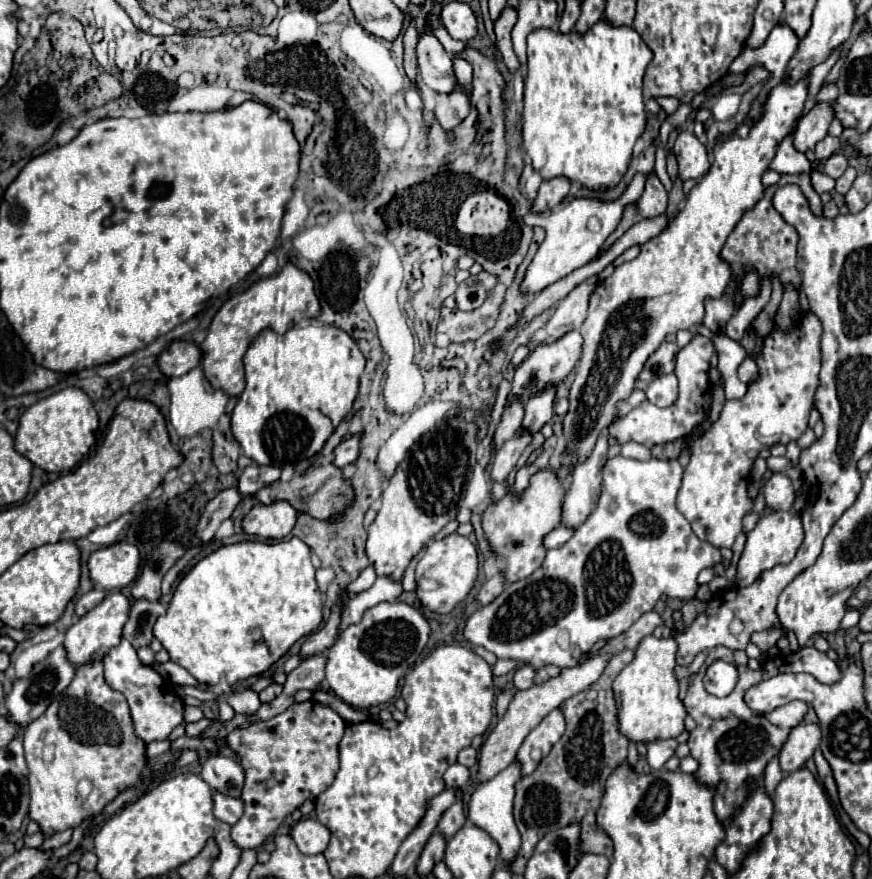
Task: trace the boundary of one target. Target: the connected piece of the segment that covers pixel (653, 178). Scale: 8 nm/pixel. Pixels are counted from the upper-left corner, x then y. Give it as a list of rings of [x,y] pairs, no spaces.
[[[652,170],[650,174],[646,174],[646,188],[638,200],[640,214],[644,218],[660,216],[666,212],[666,202],[668,202],[668,192],[666,192],[664,184],[660,182],[660,178],[656,176],[656,172]]]

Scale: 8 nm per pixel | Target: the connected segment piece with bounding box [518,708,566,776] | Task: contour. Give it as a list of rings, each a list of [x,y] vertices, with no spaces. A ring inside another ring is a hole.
[[[560,708],[552,710],[544,720],[526,736],[518,750],[518,760],[522,762],[522,774],[528,776],[536,770],[540,758],[532,758],[534,752],[538,752],[542,758],[550,752],[550,748],[562,738],[566,730],[566,720]]]

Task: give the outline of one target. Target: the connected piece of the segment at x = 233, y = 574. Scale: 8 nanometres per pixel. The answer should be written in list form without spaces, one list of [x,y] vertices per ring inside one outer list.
[[[300,538],[280,542],[238,542],[222,546],[202,558],[176,586],[168,612],[154,624],[154,636],[168,650],[170,660],[186,668],[198,682],[242,682],[266,672],[302,636],[322,622],[322,594],[314,580],[310,548]]]

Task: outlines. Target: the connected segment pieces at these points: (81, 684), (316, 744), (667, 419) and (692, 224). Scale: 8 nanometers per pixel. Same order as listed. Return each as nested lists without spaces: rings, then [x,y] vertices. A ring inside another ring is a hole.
[[[92,660],[78,666],[76,678],[68,686],[68,690],[64,690],[64,694],[60,694],[40,718],[32,720],[24,728],[24,756],[30,770],[30,818],[40,824],[46,836],[80,826],[84,818],[102,812],[104,806],[110,804],[120,792],[136,784],[146,764],[144,748],[146,744],[134,734],[126,698],[120,692],[112,690],[104,680],[102,662]],[[82,778],[88,778],[94,784],[88,798],[82,798],[76,790],[78,780]]]
[[[316,700],[294,702],[270,720],[254,722],[246,728],[234,728],[228,736],[228,748],[236,752],[244,768],[246,782],[242,788],[244,814],[232,826],[232,840],[240,848],[260,848],[278,826],[304,800],[324,792],[338,770],[338,744],[344,736],[346,722],[330,708]]]
[[[696,334],[692,338],[692,342],[688,346],[684,346],[676,356],[676,376],[680,382],[678,400],[668,408],[658,408],[658,406],[650,404],[648,400],[644,400],[638,408],[628,412],[624,418],[614,420],[608,430],[618,440],[618,444],[638,442],[638,444],[652,448],[656,444],[666,444],[666,442],[674,442],[678,438],[688,438],[706,420],[708,410],[710,410],[712,384],[708,378],[708,370],[710,370],[710,358],[714,352],[716,350],[714,350],[712,340]]]
[[[806,74],[796,84],[782,82],[774,86],[760,108],[760,116],[748,116],[746,124],[750,132],[746,138],[740,138],[736,132],[720,134],[714,146],[712,168],[690,190],[686,208],[678,212],[658,236],[644,242],[640,246],[640,254],[634,260],[616,266],[614,274],[602,282],[602,288],[594,290],[588,306],[588,316],[580,328],[580,334],[584,336],[584,352],[576,364],[576,376],[570,388],[570,410],[564,416],[566,444],[568,448],[576,450],[580,458],[586,458],[592,452],[600,430],[616,418],[616,402],[628,398],[628,394],[634,390],[634,380],[638,378],[644,362],[662,344],[666,334],[676,334],[678,330],[702,324],[702,318],[706,314],[706,298],[720,298],[724,294],[724,288],[732,278],[732,268],[720,256],[720,252],[742,214],[764,196],[762,174],[768,170],[778,144],[792,132],[794,122],[802,116],[804,102],[808,98],[808,82],[810,74]]]

